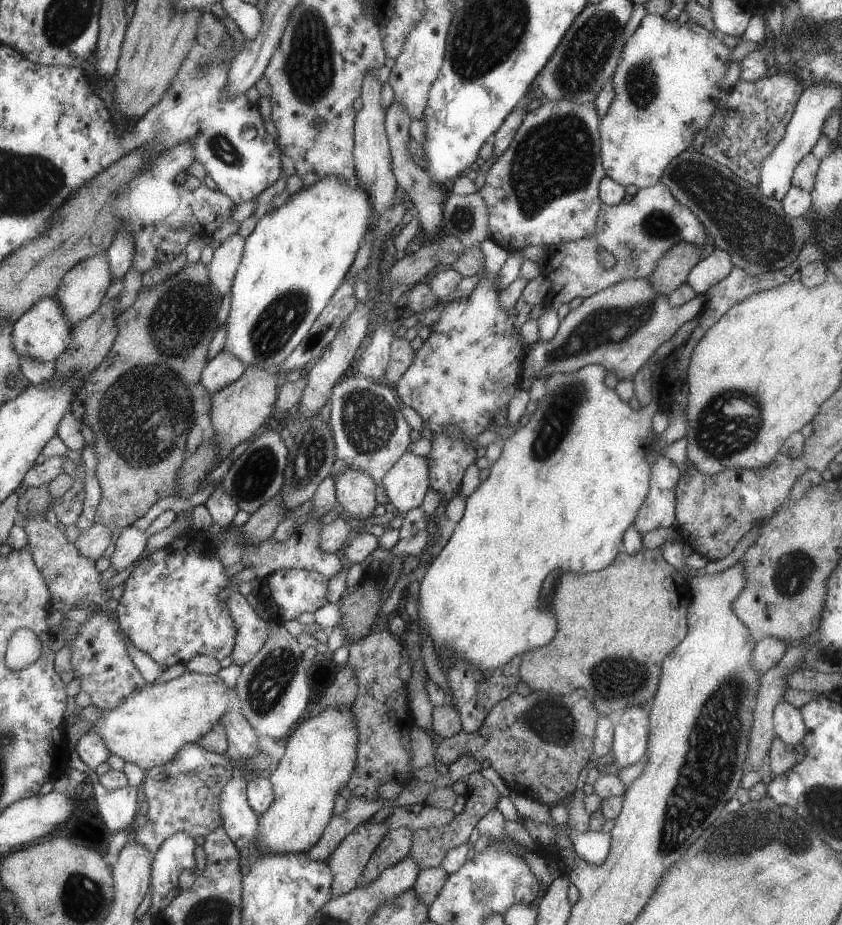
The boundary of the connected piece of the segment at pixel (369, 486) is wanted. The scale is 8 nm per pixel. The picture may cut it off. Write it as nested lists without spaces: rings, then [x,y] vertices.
[[[348,469],[343,475],[335,478],[334,504],[356,520],[365,521],[375,508],[376,497],[373,496],[373,488],[376,488],[376,485],[369,476],[356,469]]]

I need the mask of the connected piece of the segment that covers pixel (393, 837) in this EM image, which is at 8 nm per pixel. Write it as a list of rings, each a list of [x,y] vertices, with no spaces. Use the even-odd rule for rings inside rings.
[[[405,827],[388,829],[373,854],[369,857],[368,863],[360,874],[360,883],[370,883],[375,880],[386,868],[395,866],[401,862],[409,853],[411,848],[412,830]]]

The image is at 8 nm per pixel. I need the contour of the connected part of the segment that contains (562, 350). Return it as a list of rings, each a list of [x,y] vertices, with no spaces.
[[[646,278],[617,282],[599,290],[567,312],[549,341],[530,345],[527,361],[523,360],[522,385],[527,386],[538,377],[546,380],[556,373],[568,374],[592,363],[613,372],[617,381],[631,379],[663,342],[671,338],[685,322],[701,314],[704,300],[700,293],[694,294],[682,306],[668,306],[666,296],[656,294],[648,286]]]

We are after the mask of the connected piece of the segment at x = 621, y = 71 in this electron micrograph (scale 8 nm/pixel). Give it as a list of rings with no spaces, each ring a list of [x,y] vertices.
[[[646,13],[645,16],[641,18],[641,22],[635,32],[626,40],[622,48],[622,53],[623,60],[616,66],[614,74],[612,75],[614,96],[606,109],[605,115],[601,118],[601,124],[598,126],[598,136],[601,139],[601,164],[605,176],[611,178],[616,184],[623,187],[633,185],[641,189],[655,185],[662,178],[670,162],[678,157],[679,152],[685,150],[685,146],[691,142],[695,130],[699,130],[701,126],[705,129],[705,124],[709,125],[707,120],[711,118],[713,110],[717,108],[715,107],[715,104],[717,104],[717,92],[719,92],[719,90],[717,90],[717,80],[719,80],[719,76],[723,76],[723,73],[729,66],[728,55],[730,53],[729,48],[719,40],[719,37],[715,36],[715,33],[707,31],[705,27],[701,27],[699,24],[690,21],[678,26],[675,20],[667,22],[663,20],[662,16],[652,13]]]

